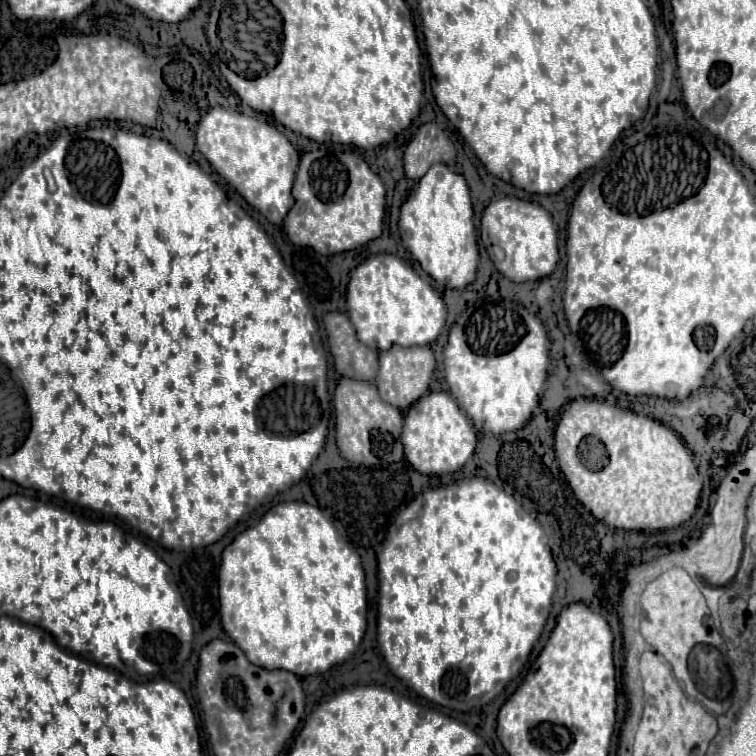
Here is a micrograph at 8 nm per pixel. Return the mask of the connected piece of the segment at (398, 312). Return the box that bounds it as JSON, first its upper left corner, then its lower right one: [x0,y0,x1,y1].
[346,255,446,351]

